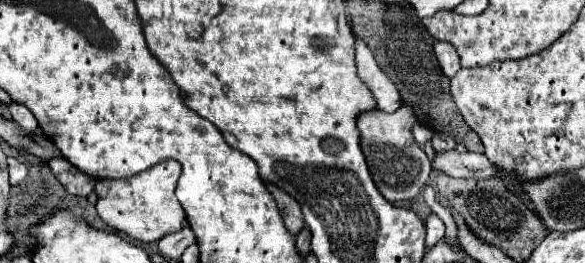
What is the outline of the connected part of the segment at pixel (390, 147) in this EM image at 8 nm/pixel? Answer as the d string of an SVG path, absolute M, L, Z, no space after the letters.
M402 105L396 113L384 113L380 109L362 113L358 117L358 129L362 133L362 151L366 155L372 179L386 201L392 205L412 201L420 189L428 183L432 165L426 153L416 145L412 137L412 125L416 123L414 111L408 105Z

